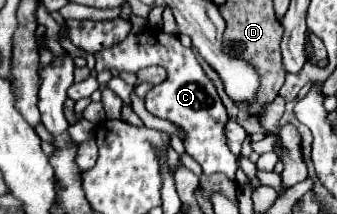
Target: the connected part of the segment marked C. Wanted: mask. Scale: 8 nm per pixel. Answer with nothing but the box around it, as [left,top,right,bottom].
[94,29,238,181]

